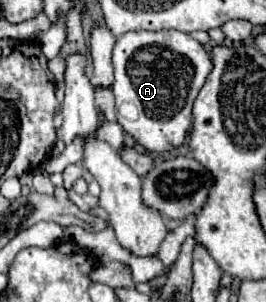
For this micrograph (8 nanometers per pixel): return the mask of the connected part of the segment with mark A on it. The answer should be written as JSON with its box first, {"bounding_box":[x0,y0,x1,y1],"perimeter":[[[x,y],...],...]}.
{"bounding_box":[114,31,212,151],"perimeter":[[[128,31],[116,41],[114,55],[114,97],[118,123],[146,151],[172,151],[182,145],[192,125],[192,105],[208,73],[212,71],[210,53],[188,33]]]}

